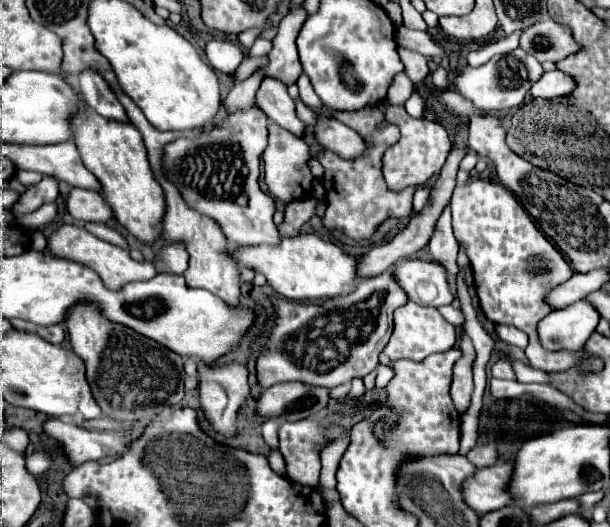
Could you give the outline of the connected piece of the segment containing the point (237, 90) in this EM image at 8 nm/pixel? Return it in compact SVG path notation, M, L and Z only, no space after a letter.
M258 70L250 78L246 78L242 84L238 82L234 86L234 90L228 94L228 98L224 100L224 110L230 114L234 110L250 108L254 104L254 94L256 94L256 90L258 90L258 86L262 82L262 76L264 74L260 74L260 70Z

